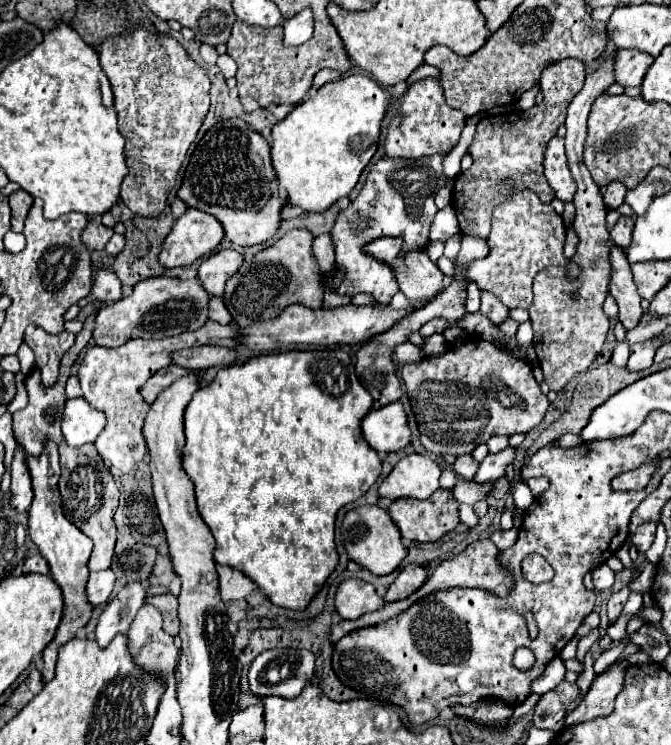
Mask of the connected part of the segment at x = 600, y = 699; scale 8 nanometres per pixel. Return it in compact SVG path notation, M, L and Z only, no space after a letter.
M618 660L606 672L596 674L590 690L584 694L578 706L566 716L566 726L580 724L598 716L608 716L614 708L614 698L620 694L624 686L624 674L628 666L628 662Z

